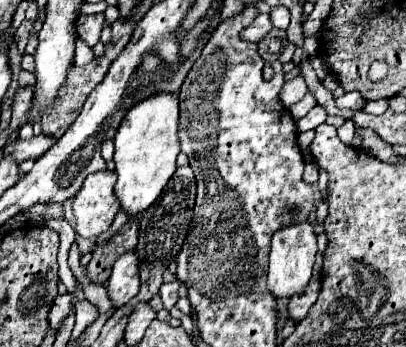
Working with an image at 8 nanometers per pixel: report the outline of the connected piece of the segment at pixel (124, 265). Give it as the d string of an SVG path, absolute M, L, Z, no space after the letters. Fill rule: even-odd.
M126 252L118 258L112 268L108 280L108 296L114 306L128 304L140 290L140 268L138 268L138 254Z

